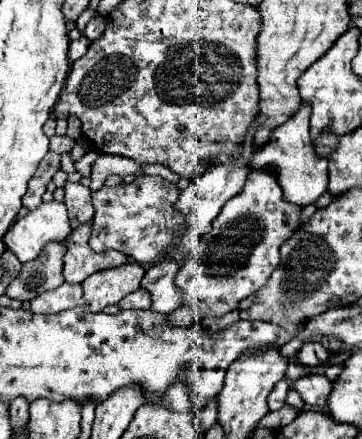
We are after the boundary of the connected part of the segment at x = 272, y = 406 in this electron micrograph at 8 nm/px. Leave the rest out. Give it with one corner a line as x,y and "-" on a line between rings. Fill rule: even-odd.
282,379
282,381
278,381
278,383
274,385
274,389
272,389
270,395
268,395
268,409
270,409
270,411
278,411
278,409
284,405
284,399
286,399
288,389
290,389
290,385
288,385
286,379

